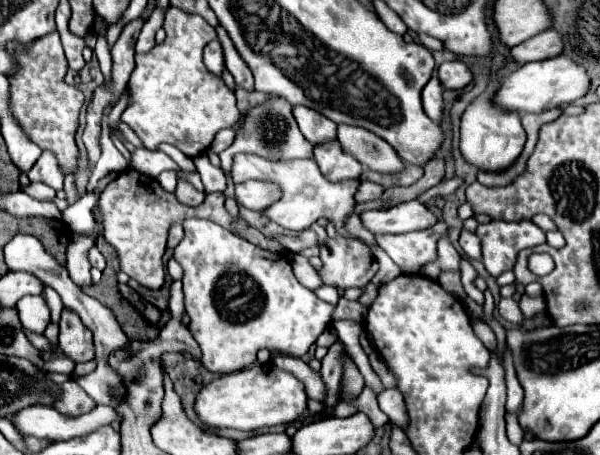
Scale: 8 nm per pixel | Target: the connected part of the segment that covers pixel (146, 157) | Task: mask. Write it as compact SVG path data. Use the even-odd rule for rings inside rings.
M135 148L131 152L131 166L151 178L159 176L163 170L179 170L179 166L165 154L159 150L147 150L147 148Z

